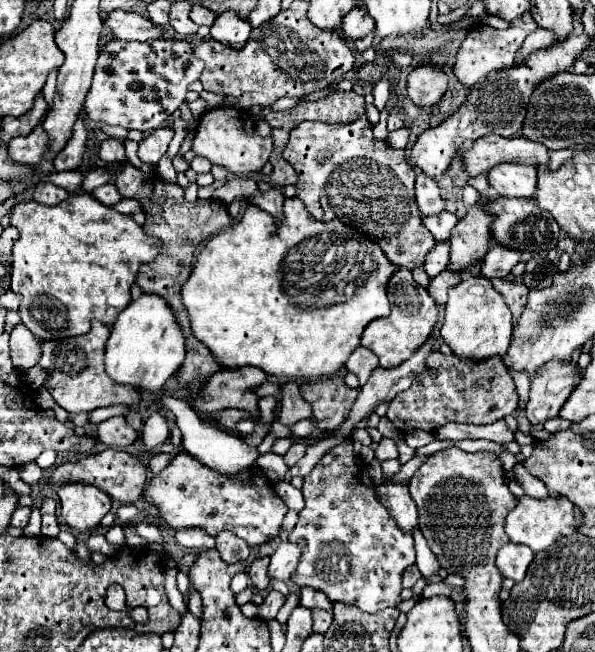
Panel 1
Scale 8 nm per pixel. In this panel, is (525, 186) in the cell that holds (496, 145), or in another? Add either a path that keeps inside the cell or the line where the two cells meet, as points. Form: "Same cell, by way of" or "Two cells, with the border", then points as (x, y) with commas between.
Two cells, with the border (487, 174), (493, 167), (495, 167), (495, 165), (501, 163), (515, 162), (525, 164), (526, 166), (535, 166), (539, 169)

